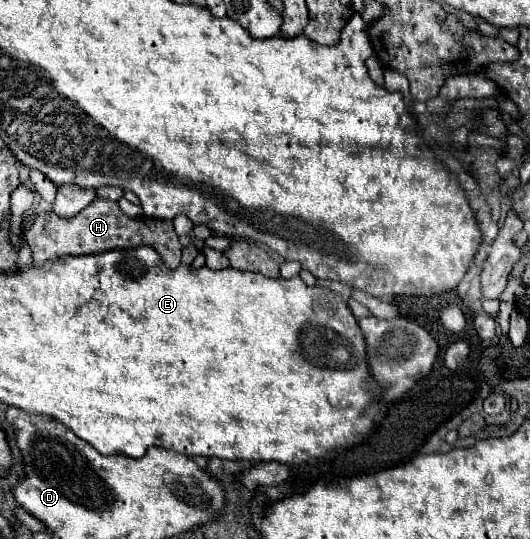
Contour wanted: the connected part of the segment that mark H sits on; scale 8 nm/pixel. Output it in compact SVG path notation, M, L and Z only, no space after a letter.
M94 199L94 203L82 209L78 215L66 219L56 213L40 213L34 223L24 231L24 239L32 247L34 265L42 265L48 259L56 259L62 255L88 255L88 253L104 253L112 249L134 249L134 247L154 247L162 261L176 269L180 265L180 239L174 231L174 223L170 219L154 219L154 217L136 217L130 219L124 215L114 201Z

